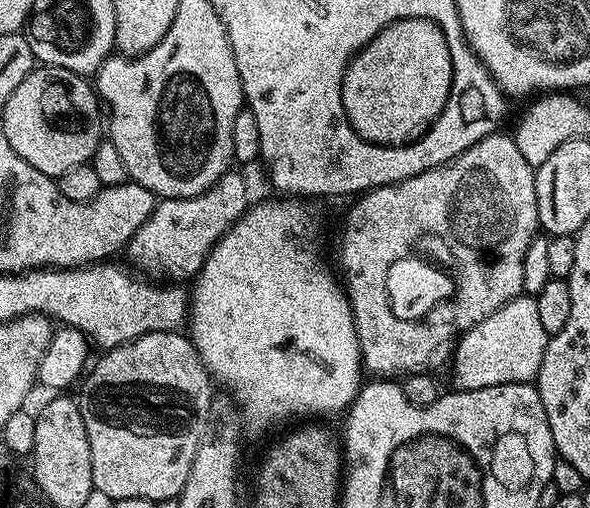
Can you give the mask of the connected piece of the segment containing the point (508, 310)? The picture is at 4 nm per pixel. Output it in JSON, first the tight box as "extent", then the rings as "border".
{"extent":[451,296,548,391],"border":[[[534,296],[515,297],[458,338],[454,346],[455,362],[451,365],[454,388],[477,391],[481,387],[534,382],[539,375],[541,359],[545,359],[548,340]]]}

